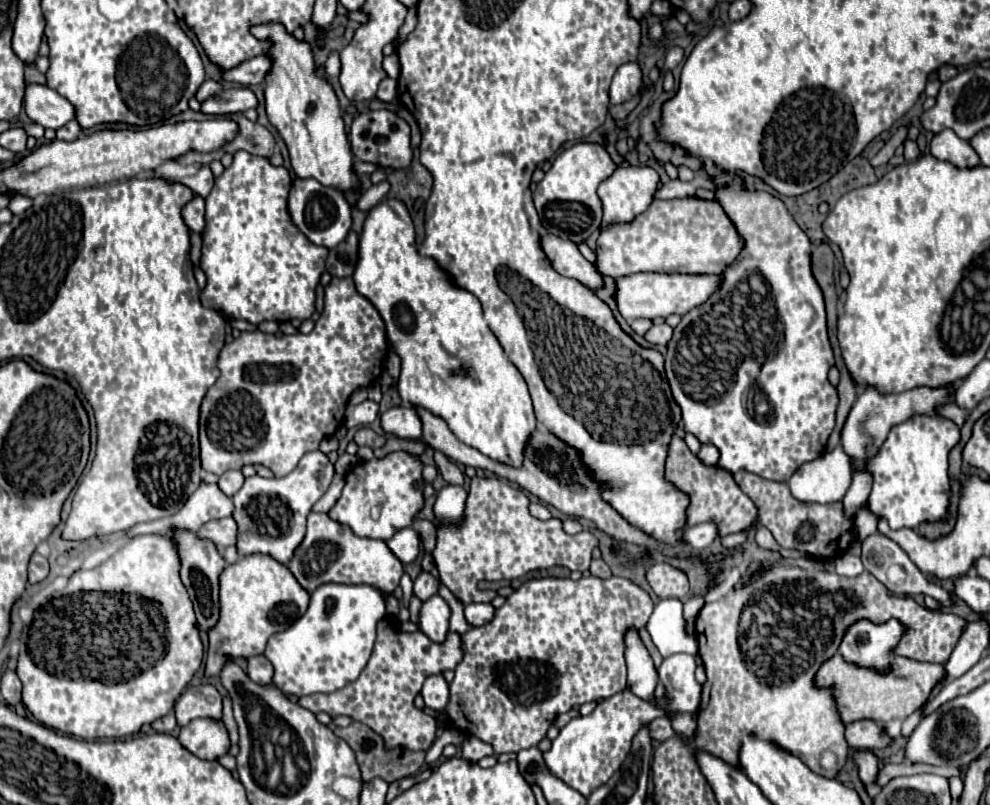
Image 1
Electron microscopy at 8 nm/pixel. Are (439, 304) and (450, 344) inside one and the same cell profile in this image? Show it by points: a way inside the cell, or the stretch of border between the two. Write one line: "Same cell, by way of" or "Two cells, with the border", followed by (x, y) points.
Same cell, by way of (446, 324)

